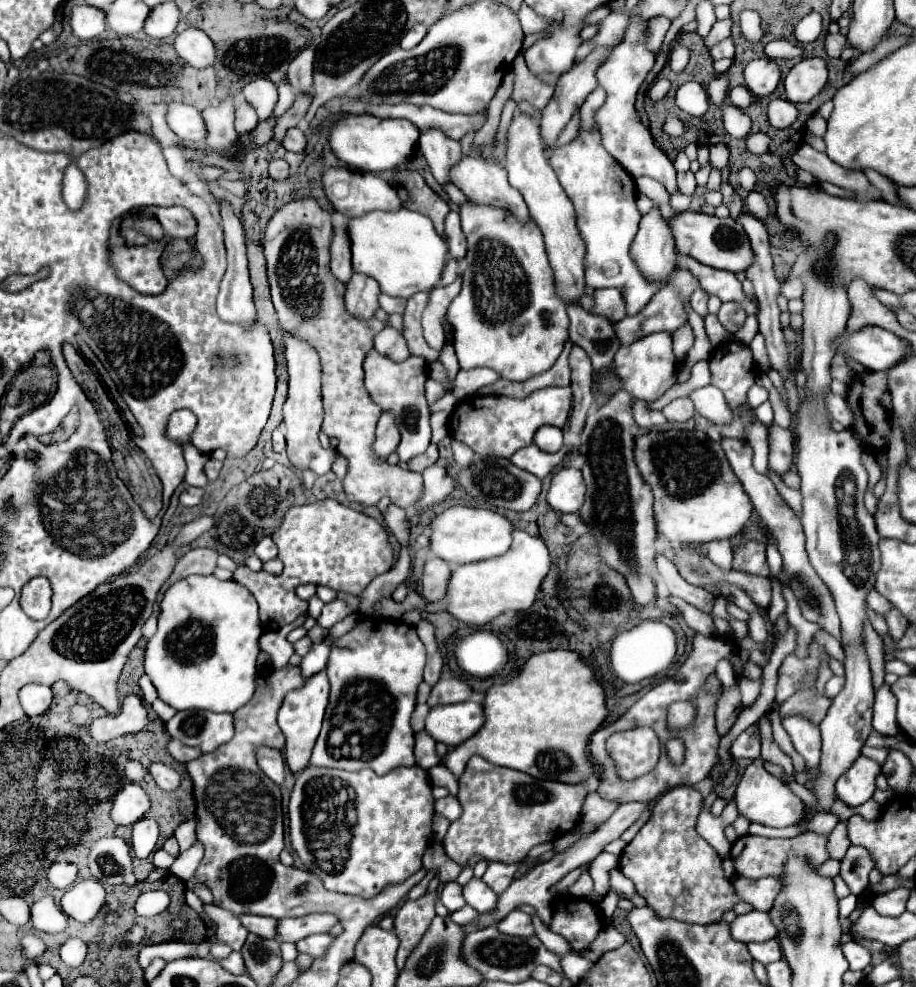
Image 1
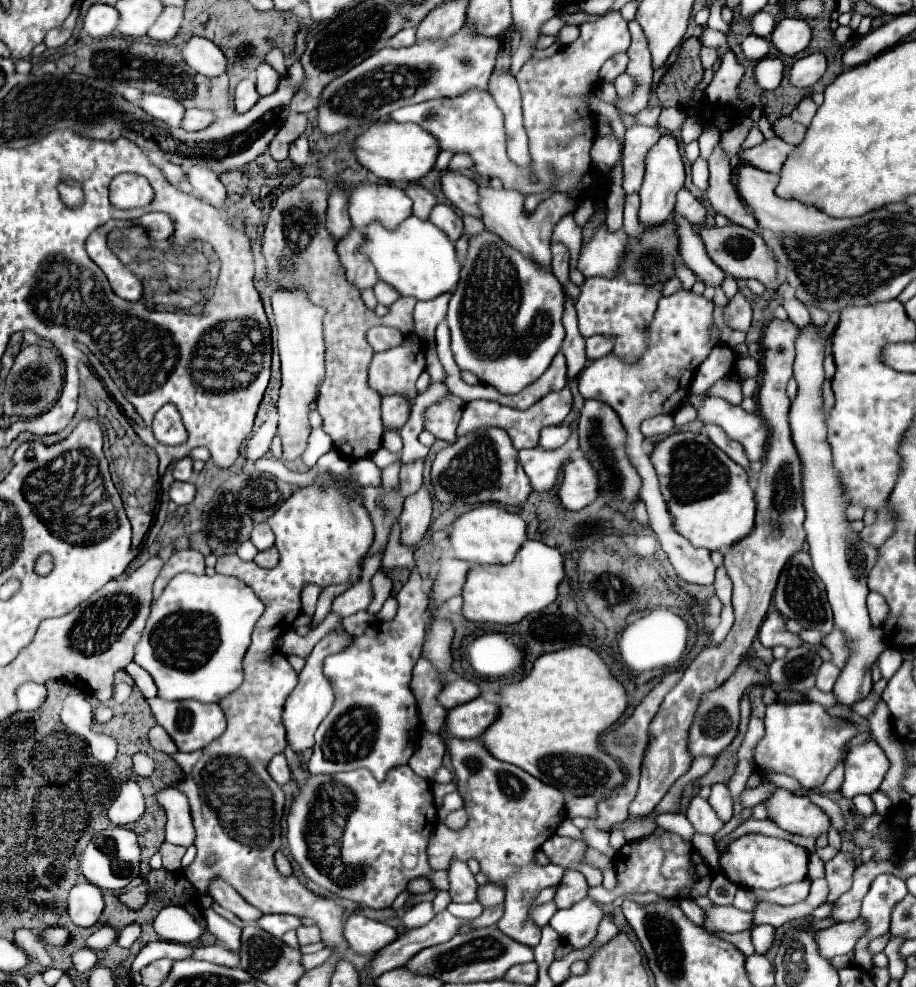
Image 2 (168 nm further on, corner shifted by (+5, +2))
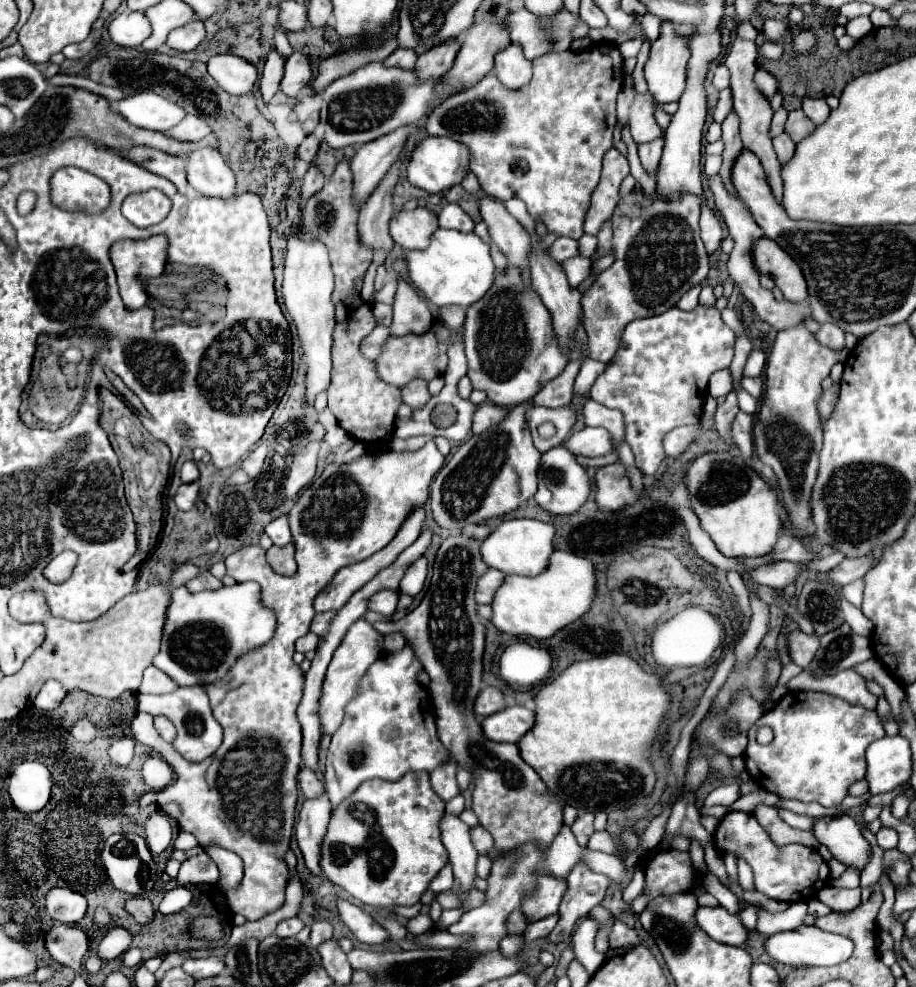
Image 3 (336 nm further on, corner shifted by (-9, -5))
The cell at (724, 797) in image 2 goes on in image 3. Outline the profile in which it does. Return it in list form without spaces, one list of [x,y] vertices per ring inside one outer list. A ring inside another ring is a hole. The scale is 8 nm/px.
[[[729,811],[714,834],[714,845],[720,852],[731,851],[741,855],[753,869],[755,889],[777,901],[809,901],[815,897],[813,893],[817,893],[827,885],[825,881],[829,881],[829,867],[817,851],[803,845],[777,847],[751,813]]]

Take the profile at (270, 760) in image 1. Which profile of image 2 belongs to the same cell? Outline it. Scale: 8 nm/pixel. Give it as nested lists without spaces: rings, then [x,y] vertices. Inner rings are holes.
[[[277,754],[271,762],[269,762],[269,774],[271,774],[271,778],[277,782],[277,784],[287,784],[289,780],[291,780],[291,770],[289,770],[289,766],[287,766],[287,760],[285,760],[285,756],[283,754]]]

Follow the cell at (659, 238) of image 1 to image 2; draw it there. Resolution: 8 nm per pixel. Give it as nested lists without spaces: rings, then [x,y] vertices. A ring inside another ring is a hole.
[[[665,134],[659,138],[659,142],[649,150],[645,158],[645,178],[639,190],[641,196],[641,208],[639,208],[639,222],[643,228],[653,228],[657,224],[663,224],[671,212],[675,210],[675,196],[685,186],[685,166],[679,154],[679,144],[673,134]]]

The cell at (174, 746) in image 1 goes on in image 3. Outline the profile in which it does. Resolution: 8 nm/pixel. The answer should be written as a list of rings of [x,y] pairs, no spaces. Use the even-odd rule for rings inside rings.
[[[155,717],[155,729],[159,731],[159,735],[161,735],[167,743],[173,743],[173,739],[175,739],[175,727],[173,727],[173,723],[171,723],[169,719],[165,719],[165,717]]]

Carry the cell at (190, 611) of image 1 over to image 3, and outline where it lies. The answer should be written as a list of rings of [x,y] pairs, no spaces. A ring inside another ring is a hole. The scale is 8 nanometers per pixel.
[[[255,581],[199,593],[189,593],[183,585],[173,591],[161,649],[155,655],[153,665],[167,673],[179,687],[203,687],[223,679],[239,657],[267,643],[275,633],[273,629],[275,613],[263,603],[261,587]]]

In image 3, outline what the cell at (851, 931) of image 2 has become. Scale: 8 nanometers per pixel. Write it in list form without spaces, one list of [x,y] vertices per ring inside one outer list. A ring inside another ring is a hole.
[[[801,925],[795,931],[783,931],[783,933],[771,935],[765,943],[765,949],[771,955],[771,959],[777,963],[785,963],[785,965],[793,965],[793,967],[815,967],[815,965],[817,967],[833,967],[833,965],[847,961],[853,955],[855,945],[851,943],[851,939],[847,939],[843,935],[821,931],[815,925],[813,927]]]

